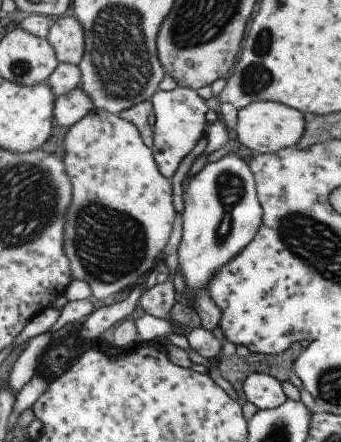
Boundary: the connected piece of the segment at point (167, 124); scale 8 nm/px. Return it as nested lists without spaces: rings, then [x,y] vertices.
[[[178,86],[172,91],[159,91],[151,99],[155,113],[154,145],[152,146],[158,167],[167,177],[174,177],[180,163],[186,155],[192,153],[192,149],[198,145],[198,141],[205,137],[206,123],[210,123],[210,117],[206,114],[209,102],[198,95],[194,88]]]

